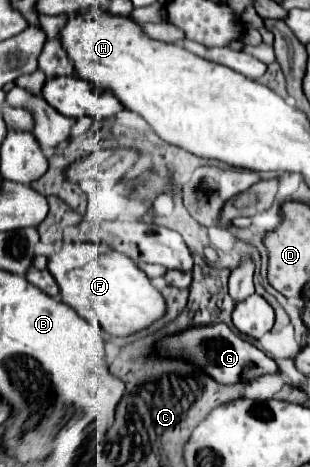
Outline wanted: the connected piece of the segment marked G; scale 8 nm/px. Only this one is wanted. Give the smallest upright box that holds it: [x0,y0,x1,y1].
[158,323,276,383]

